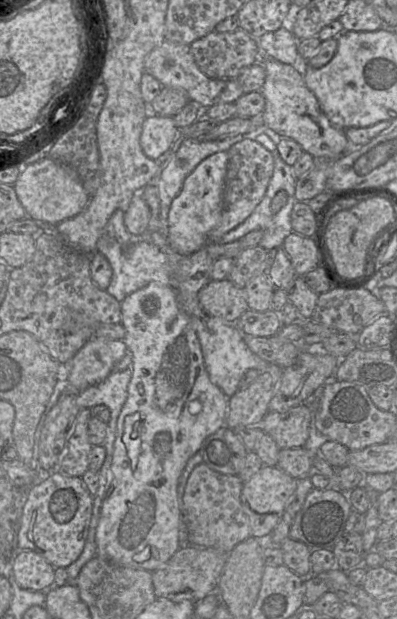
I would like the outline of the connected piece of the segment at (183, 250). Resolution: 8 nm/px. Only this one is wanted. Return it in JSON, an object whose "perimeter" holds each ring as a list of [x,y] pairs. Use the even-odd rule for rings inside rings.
{"perimeter":[[[228,151],[210,155],[186,177],[180,193],[171,204],[167,219],[167,240],[170,248],[182,255],[191,255],[209,242],[209,233],[219,224],[224,199]]]}

